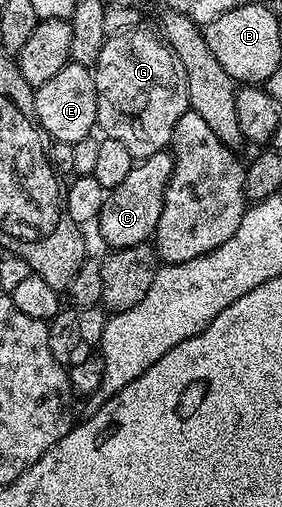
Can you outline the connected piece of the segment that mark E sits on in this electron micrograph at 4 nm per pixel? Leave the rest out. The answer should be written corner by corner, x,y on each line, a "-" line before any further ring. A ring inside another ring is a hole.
69,61
65,67
58,69
58,73
54,73
54,77
50,77
50,81
46,81
46,85
35,88
34,94
36,97
36,122
41,132
49,140
73,144
89,138
93,134
92,130
94,132
97,130
96,81
89,68

